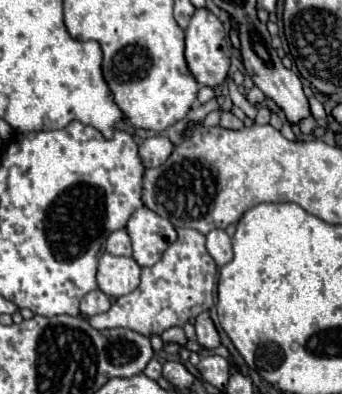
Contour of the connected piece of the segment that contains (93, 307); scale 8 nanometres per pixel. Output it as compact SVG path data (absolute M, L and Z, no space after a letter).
M96 289L96 291L88 293L88 295L82 299L80 311L82 311L84 315L92 317L92 315L98 315L98 313L106 313L106 311L110 309L110 305L112 305L110 299L108 299L100 289Z

